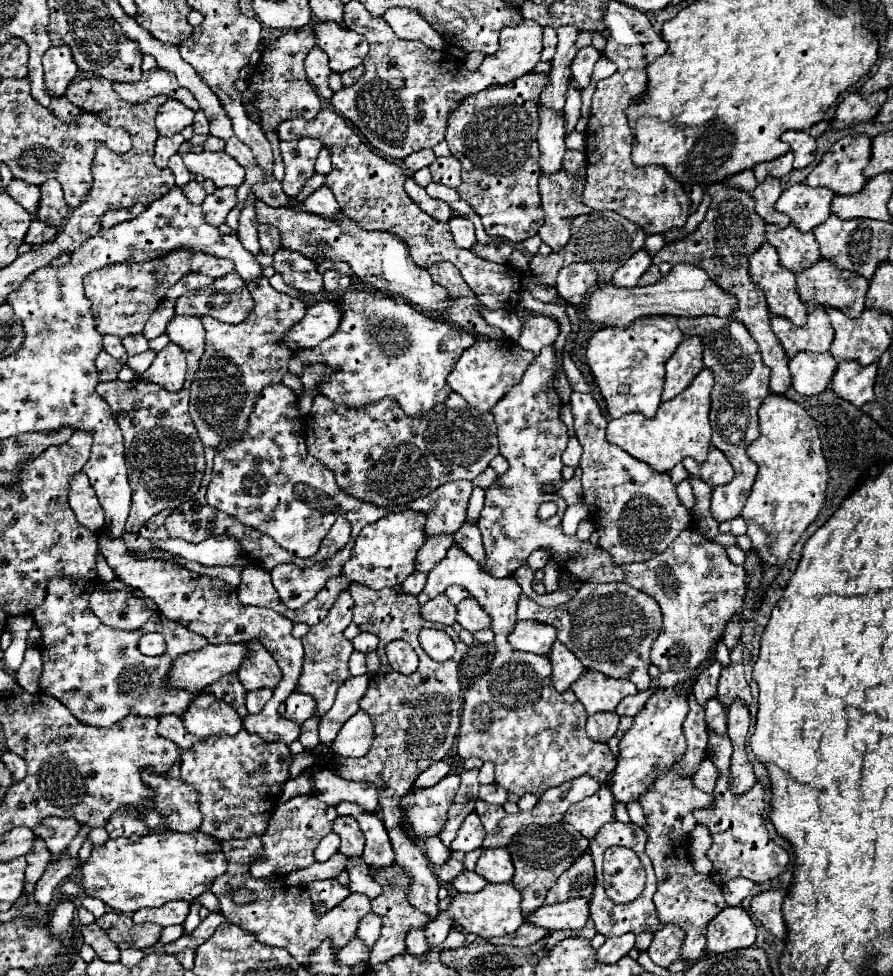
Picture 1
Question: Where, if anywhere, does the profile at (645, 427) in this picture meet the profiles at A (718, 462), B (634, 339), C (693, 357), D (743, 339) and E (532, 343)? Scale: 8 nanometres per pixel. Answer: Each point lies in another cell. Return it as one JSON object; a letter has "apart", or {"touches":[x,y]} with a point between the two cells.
{"A":{"touches":[695,460]},"B":{"touches":[639,413]},"C":{"touches":[684,389]},"D":{"touches":[710,403]},"E":"apart"}

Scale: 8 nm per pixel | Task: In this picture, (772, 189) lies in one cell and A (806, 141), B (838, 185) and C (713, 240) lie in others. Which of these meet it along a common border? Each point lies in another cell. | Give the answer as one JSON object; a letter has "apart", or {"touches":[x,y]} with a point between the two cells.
{"A":"apart","B":"apart","C":{"touches":[756,211]}}

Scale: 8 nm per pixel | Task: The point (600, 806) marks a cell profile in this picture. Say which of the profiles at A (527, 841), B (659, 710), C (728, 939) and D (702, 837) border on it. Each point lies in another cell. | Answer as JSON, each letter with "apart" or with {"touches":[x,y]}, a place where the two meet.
{"A":{"touches":[576,829]},"B":{"touches":[611,791]},"C":"apart","D":"apart"}

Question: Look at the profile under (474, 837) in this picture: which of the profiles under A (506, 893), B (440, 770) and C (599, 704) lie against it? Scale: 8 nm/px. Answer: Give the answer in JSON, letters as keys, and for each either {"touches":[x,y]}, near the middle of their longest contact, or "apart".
{"A":"apart","B":"apart","C":"apart"}

